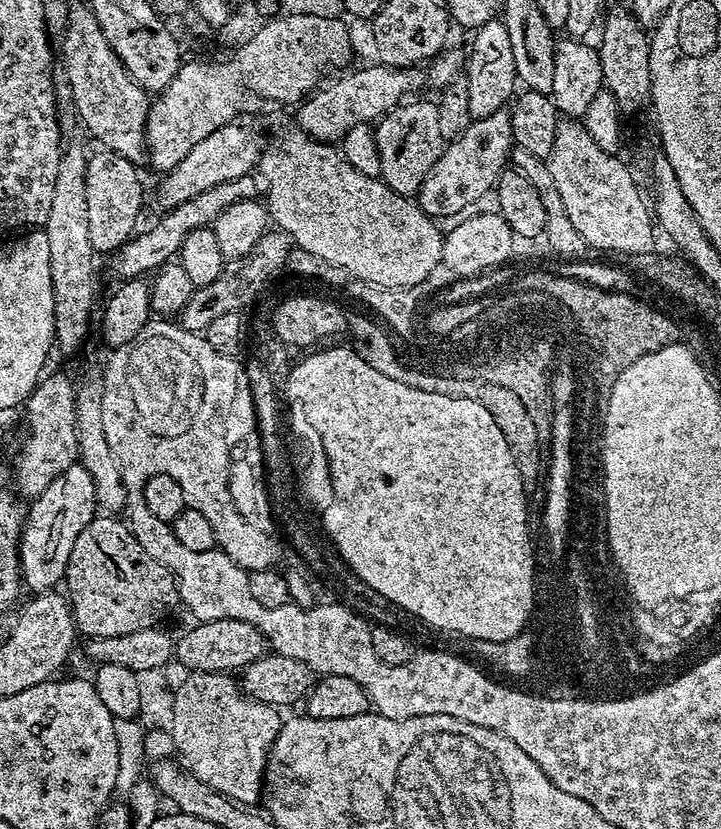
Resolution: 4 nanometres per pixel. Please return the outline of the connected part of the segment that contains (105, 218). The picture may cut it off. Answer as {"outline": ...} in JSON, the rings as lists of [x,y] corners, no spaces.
{"outline":[[[92,158],[88,161],[88,169],[84,179],[86,182],[86,230],[93,253],[114,254],[126,241],[133,239],[134,233],[137,231],[136,223],[140,220],[140,207],[144,204],[144,188],[140,185],[139,178],[132,173],[135,171],[127,163],[116,158],[104,159],[108,160]]]}

